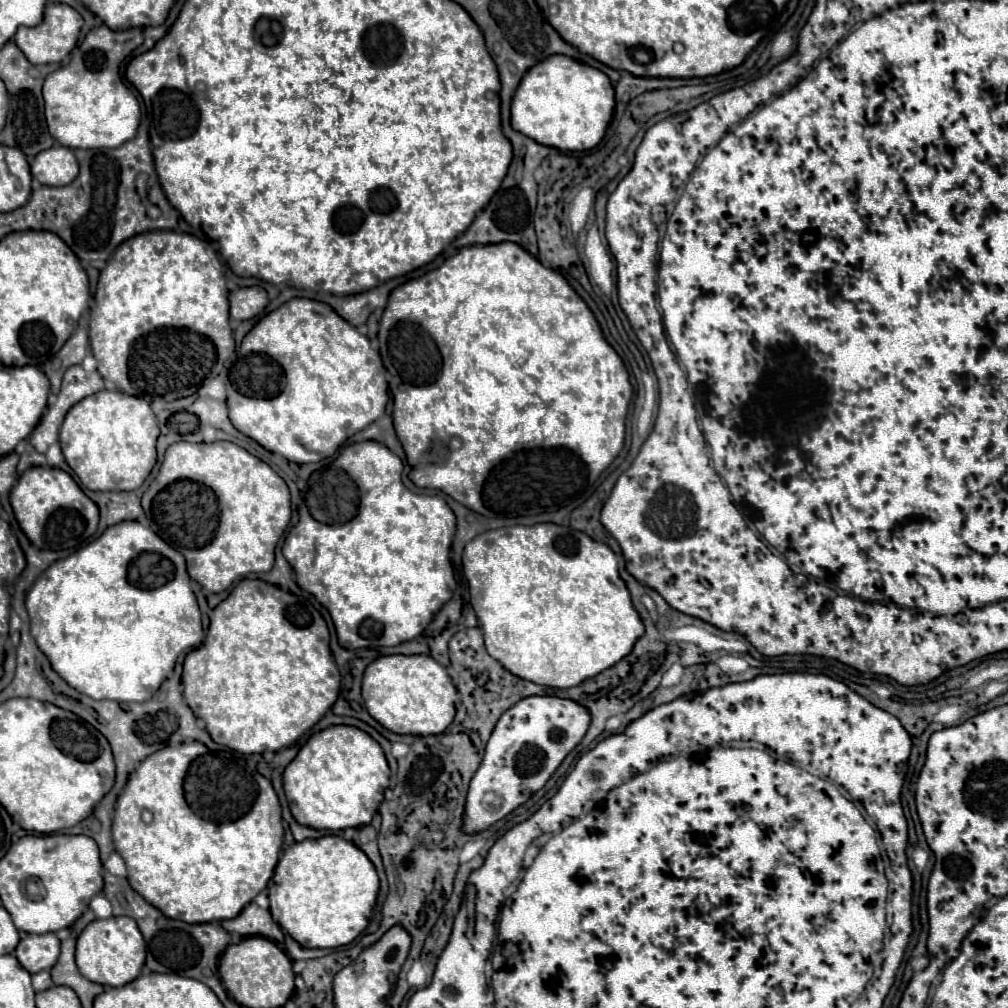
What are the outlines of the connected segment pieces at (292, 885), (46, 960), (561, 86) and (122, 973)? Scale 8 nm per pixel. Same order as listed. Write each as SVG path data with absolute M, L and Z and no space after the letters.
M341 836L303 840L287 848L269 886L271 916L303 948L339 948L351 944L369 924L379 886L373 862Z
M25 934L15 956L29 974L51 970L59 958L59 938L55 934Z
M555 54L535 64L523 76L511 102L511 126L543 146L563 152L583 152L601 142L611 122L613 108L613 86L601 70Z
M113 916L109 920L93 920L85 926L77 940L75 958L79 972L87 980L103 986L123 986L135 980L145 964L145 940L133 918Z

